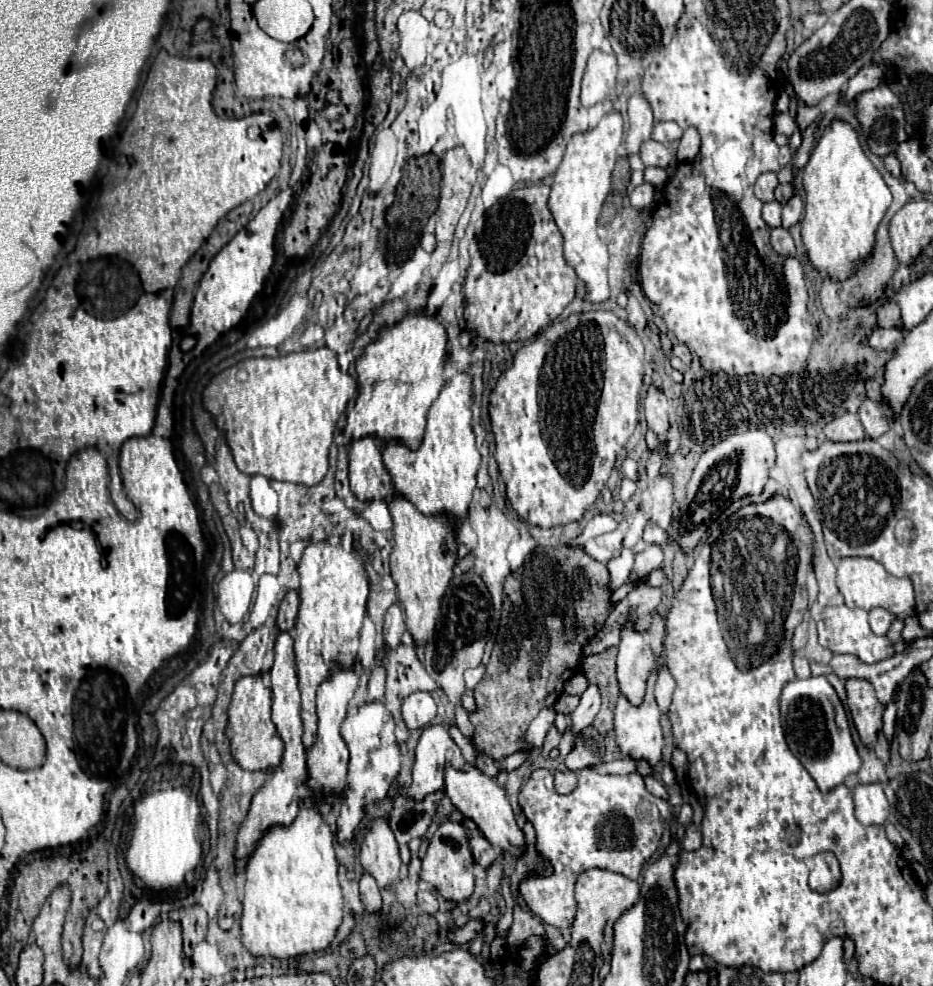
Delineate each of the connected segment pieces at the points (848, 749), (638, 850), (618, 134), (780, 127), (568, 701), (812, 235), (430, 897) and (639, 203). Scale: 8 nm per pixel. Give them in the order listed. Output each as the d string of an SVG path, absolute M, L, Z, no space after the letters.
M823 675L809 679L795 679L783 687L781 721L791 753L801 761L801 765L809 771L809 775L815 779L817 787L823 793L841 785L847 775L859 771L861 759L851 739L845 709L835 689Z
M593 767L581 769L579 783L569 795L559 795L549 769L535 769L519 791L519 807L537 831L537 853L551 865L551 875L531 871L519 883L527 907L547 925L569 927L575 919L575 879L593 867L621 873L629 879L641 875L643 863L655 853L663 833L667 803L653 797L639 773L601 775Z
M617 111L605 115L599 125L587 133L577 133L567 143L565 157L555 173L549 195L549 211L563 235L565 261L575 269L579 281L585 285L587 303L603 303L609 299L607 283L607 245L597 233L599 213L605 197L611 191L611 173L617 161L617 149L623 137L623 119Z
M781 113L775 117L775 133L783 133L783 135L791 137L795 131L797 131L797 125L795 125L795 119L791 115Z
M561 695L559 701L555 703L555 711L561 711L565 715L571 715L577 705L579 705L579 697L577 695Z
M833 119L803 167L805 219L803 243L815 269L827 271L831 279L847 279L859 261L873 253L875 231L891 205L891 191L881 173L867 159L859 135L847 121Z
M419 891L419 893L417 893L417 905L419 905L425 913L431 913L431 915L435 915L435 913L439 911L437 897L435 897L431 891Z
M643 183L643 185L635 187L633 193L629 195L629 205L631 205L633 209L649 207L651 201L653 201L653 195L655 195L655 187L649 185L649 183Z

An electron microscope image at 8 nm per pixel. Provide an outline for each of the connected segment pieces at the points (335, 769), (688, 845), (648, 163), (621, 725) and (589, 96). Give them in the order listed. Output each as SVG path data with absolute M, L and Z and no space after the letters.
M353 661L351 667L335 663L333 671L329 677L319 685L317 689L317 717L319 717L319 731L317 731L317 741L315 745L307 751L307 767L309 767L309 781L307 785L313 789L323 789L323 791L343 791L347 785L347 765L349 765L349 749L339 733L341 723L345 721L347 715L347 705L353 699L359 677L363 673L361 661Z
M693 823L687 825L685 837L683 837L683 849L685 849L685 851L695 851L695 849L699 849L701 841L703 841L703 837L701 837L699 827L695 827Z
M647 139L641 145L641 153L639 155L641 155L641 161L645 163L645 167L667 169L673 163L673 155L671 155L669 147L663 145L663 143L657 143L653 139Z
M653 667L649 679L647 679L647 693L641 705L631 705L627 701L627 697L619 695L617 707L615 707L615 737L617 737L617 747L621 749L623 757L631 757L631 759L647 759L651 765L657 765L661 761L661 751L663 751L663 731L661 731L661 723L659 723L659 707L655 703L653 697L653 685L657 679L657 669Z
M593 51L581 83L581 103L591 107L609 97L617 83L617 59L603 51Z

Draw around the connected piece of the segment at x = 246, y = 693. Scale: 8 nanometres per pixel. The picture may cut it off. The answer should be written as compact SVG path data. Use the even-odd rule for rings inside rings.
M263 675L241 677L235 683L233 699L229 705L227 735L231 739L231 753L243 769L249 769L249 771L273 769L281 763L283 739L279 737L279 733L271 721L271 689L265 687Z

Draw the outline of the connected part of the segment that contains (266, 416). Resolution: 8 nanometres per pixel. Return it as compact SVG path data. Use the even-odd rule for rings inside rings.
M309 349L281 357L255 357L239 361L237 365L215 375L203 391L203 407L215 419L215 427L227 437L235 465L241 473L263 475L273 481L287 481L295 485L319 485L329 467L329 449L339 415L345 412L347 401L357 393L353 377L343 373L337 355L327 349ZM245 369L247 379L239 381L237 371Z

